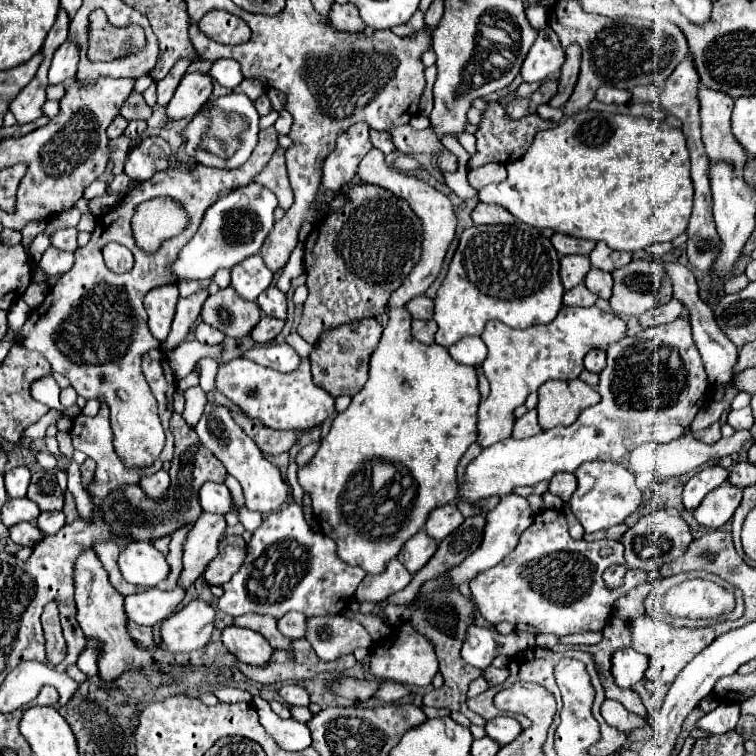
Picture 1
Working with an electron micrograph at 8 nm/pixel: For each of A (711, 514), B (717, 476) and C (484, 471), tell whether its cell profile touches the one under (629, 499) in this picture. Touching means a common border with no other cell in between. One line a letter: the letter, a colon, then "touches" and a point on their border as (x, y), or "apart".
A: apart
B: apart
C: touches (593, 460)

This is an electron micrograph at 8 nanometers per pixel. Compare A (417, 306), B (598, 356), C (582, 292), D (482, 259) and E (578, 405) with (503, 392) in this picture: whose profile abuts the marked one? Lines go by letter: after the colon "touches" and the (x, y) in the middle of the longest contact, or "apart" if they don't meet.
A: apart
B: touches (587, 352)
C: touches (578, 305)
D: touches (520, 328)
E: touches (556, 379)

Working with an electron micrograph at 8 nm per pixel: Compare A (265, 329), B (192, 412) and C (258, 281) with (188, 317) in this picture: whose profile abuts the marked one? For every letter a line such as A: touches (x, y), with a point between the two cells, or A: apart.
A: apart
B: apart
C: apart

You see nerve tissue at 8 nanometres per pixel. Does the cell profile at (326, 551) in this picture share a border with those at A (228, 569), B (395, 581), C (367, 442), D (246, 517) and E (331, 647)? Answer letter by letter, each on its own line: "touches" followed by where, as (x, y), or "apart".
A: touches (239, 566)
B: touches (359, 584)
C: touches (339, 556)
D: touches (260, 525)
E: touches (324, 614)

